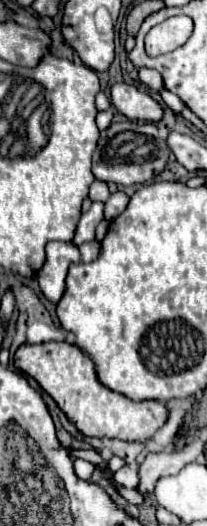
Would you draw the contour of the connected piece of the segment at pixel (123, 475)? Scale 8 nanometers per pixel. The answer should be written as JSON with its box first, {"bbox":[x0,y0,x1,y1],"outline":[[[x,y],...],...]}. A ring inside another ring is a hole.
{"bbox":[113,464,138,488],"outline":[[[125,464],[123,468],[119,468],[115,474],[113,474],[115,482],[127,486],[127,488],[135,488],[138,486],[138,465],[137,464]]]}

